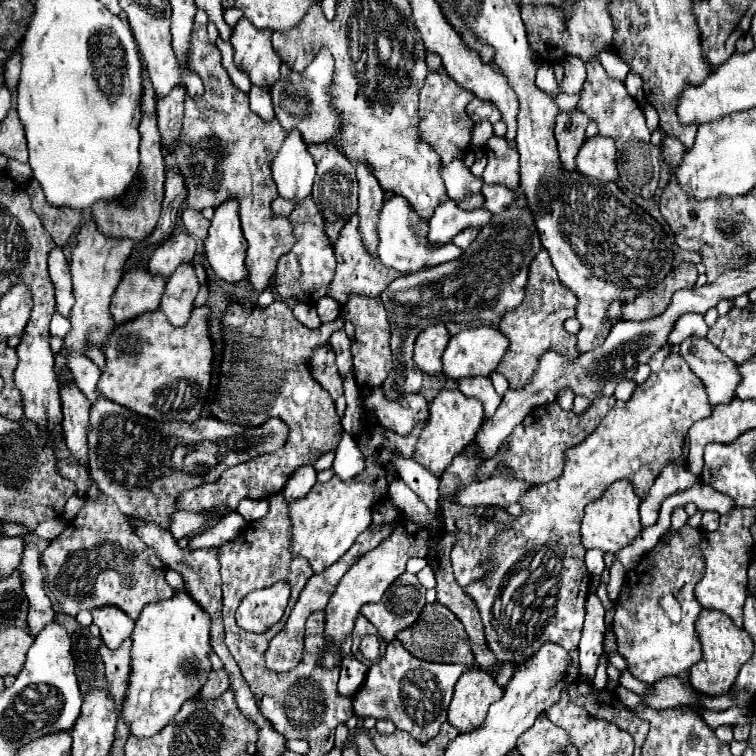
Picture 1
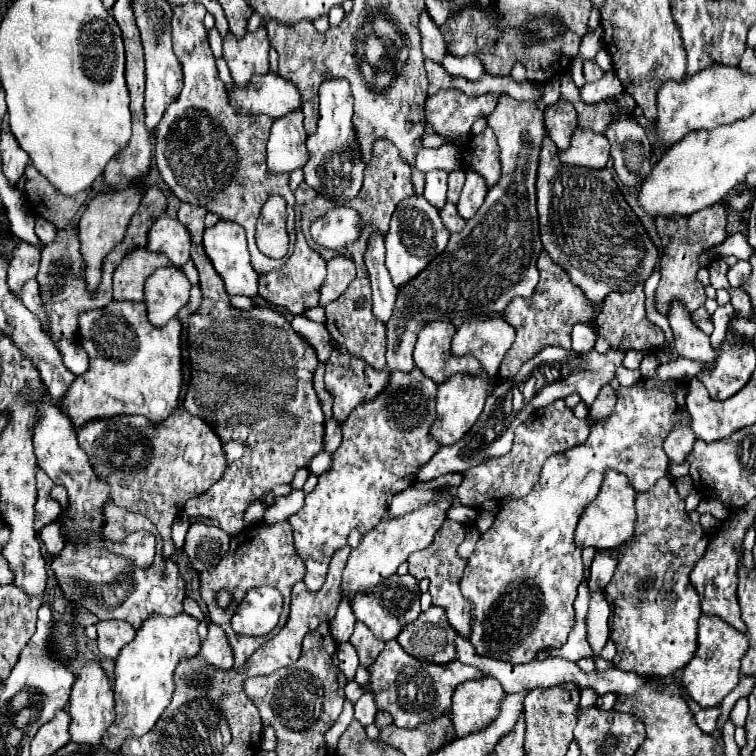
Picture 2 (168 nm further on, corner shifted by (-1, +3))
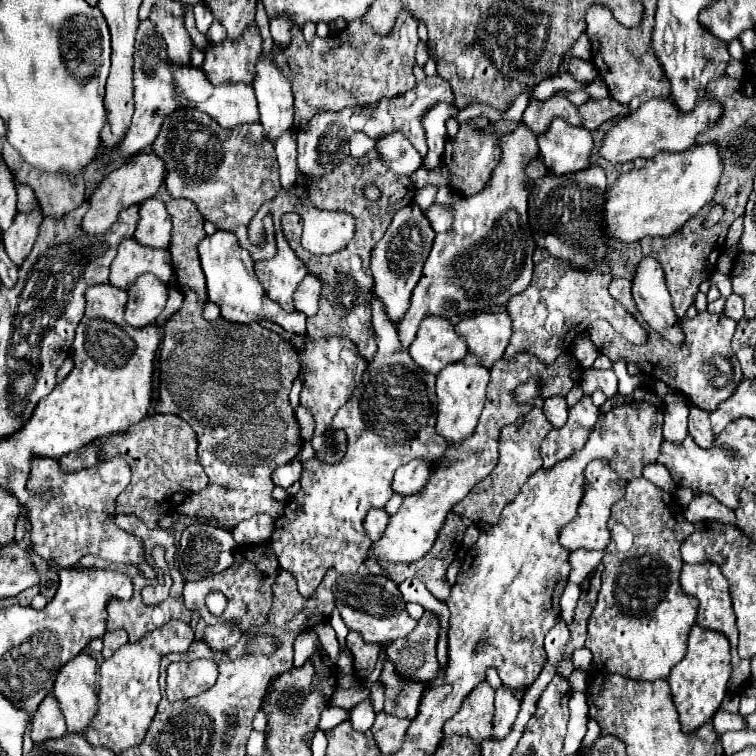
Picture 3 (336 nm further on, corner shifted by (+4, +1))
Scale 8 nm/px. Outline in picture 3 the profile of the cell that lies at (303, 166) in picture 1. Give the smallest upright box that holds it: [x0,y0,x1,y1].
[252,56,294,144]

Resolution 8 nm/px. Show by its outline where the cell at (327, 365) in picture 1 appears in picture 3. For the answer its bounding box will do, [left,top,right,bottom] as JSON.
[296,406,314,440]

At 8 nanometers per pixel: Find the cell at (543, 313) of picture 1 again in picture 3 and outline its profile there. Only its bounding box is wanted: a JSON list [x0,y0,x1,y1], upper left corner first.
[504,248,646,364]

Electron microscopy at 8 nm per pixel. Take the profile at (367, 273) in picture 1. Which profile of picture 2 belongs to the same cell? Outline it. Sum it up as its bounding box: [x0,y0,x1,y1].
[319,256,355,306]

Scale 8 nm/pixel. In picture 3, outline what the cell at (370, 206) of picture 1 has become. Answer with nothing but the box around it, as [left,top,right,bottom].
[270,292,448,598]

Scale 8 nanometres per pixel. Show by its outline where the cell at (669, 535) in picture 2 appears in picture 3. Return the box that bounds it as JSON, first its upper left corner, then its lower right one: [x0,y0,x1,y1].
[586,478,696,680]

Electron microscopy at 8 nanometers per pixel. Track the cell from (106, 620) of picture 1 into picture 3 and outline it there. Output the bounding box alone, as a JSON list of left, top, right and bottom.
[102,630,128,646]

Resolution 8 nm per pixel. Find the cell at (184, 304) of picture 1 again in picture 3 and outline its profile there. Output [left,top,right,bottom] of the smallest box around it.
[126,274,168,328]

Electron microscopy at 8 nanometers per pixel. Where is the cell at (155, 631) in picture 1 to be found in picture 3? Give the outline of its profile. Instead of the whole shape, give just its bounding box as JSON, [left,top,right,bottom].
[84,620,194,754]

